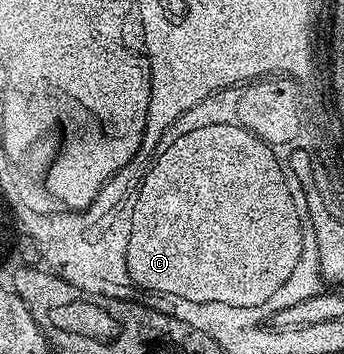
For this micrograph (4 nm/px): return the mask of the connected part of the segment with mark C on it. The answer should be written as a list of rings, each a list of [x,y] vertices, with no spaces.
[[[200,129],[200,133],[188,133],[184,141],[176,141],[176,145],[172,145],[172,149],[168,149],[168,153],[160,157],[160,165],[149,170],[152,177],[148,177],[148,181],[141,181],[144,193],[140,193],[140,205],[136,205],[136,225],[132,229],[129,249],[129,265],[137,281],[144,282],[144,285],[151,286],[166,296],[180,293],[180,297],[196,297],[196,301],[236,301],[236,305],[254,305],[265,301],[272,290],[288,277],[289,270],[295,267],[300,246],[298,203],[293,190],[291,193],[288,187],[287,174],[276,169],[272,153],[268,153],[268,149],[264,149],[264,145],[256,141],[256,137],[240,133],[240,129]]]

